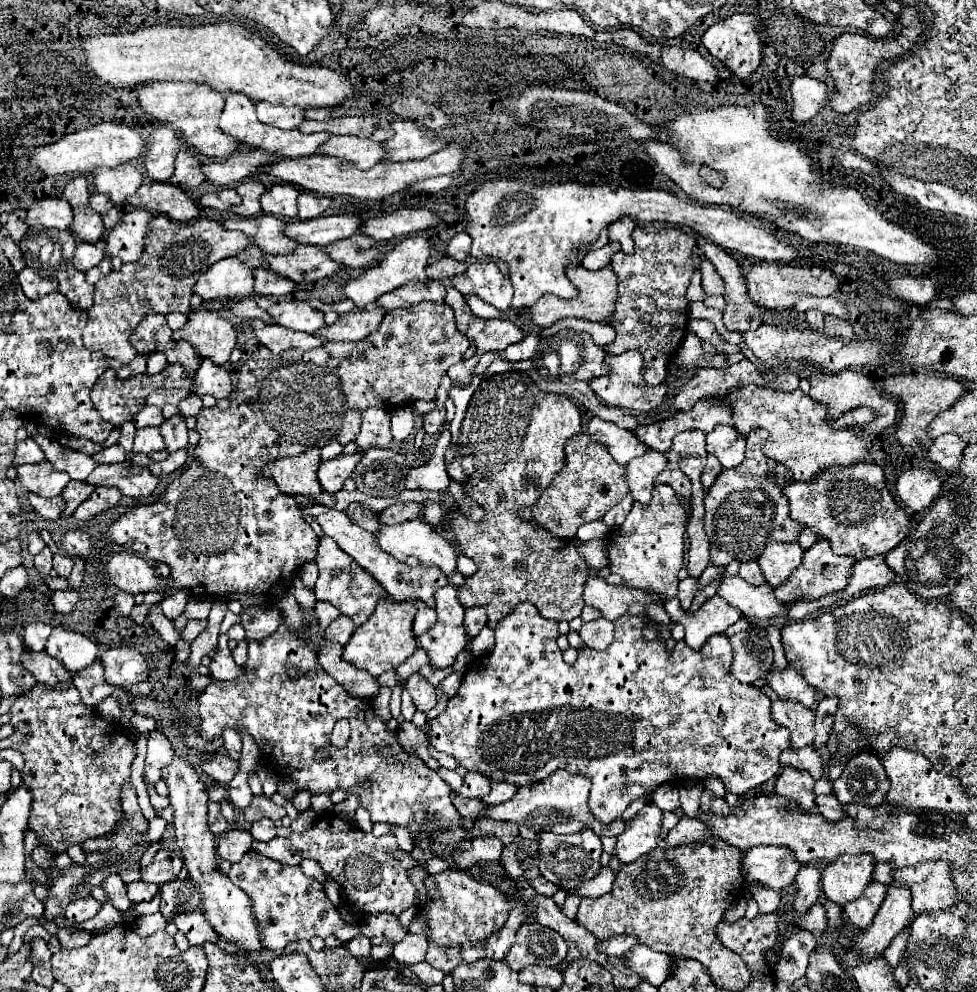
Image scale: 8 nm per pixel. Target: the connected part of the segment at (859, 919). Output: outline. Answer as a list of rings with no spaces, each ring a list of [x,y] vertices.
[[[873,881],[873,883],[867,885],[867,889],[861,893],[861,897],[845,903],[843,911],[855,927],[867,929],[869,921],[873,921],[873,917],[875,917],[877,909],[881,907],[883,899],[885,899],[885,885]]]

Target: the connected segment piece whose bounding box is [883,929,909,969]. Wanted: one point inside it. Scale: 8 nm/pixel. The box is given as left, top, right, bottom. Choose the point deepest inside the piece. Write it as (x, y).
(893, 955)

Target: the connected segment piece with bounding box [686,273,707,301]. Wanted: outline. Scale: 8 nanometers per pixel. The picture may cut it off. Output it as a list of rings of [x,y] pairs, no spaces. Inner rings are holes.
[[[699,273],[699,277],[695,275],[693,279],[691,279],[691,285],[689,285],[689,289],[687,289],[686,297],[689,301],[703,301],[707,295],[703,293],[703,289],[701,289],[701,273]]]

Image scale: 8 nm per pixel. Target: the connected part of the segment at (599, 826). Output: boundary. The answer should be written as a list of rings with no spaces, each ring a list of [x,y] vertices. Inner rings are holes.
[[[557,771],[533,787],[519,789],[517,797],[513,797],[513,801],[505,801],[503,805],[493,805],[493,807],[489,805],[487,813],[483,813],[481,817],[491,817],[495,821],[513,821],[513,823],[517,823],[521,837],[523,837],[523,825],[533,833],[539,833],[539,831],[581,833],[585,829],[591,829],[597,835],[617,837],[625,829],[625,821],[615,819],[611,823],[601,823],[597,817],[593,817],[589,803],[587,803],[589,801],[589,789],[591,789],[589,777],[569,775],[567,771]]]

